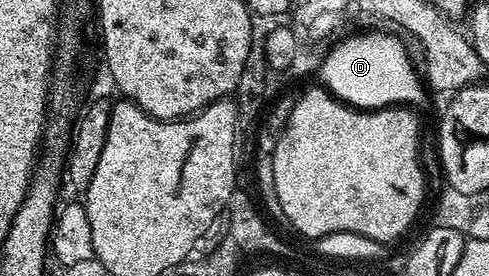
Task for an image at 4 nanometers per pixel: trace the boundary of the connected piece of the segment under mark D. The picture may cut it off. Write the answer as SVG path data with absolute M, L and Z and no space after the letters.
M368 30L350 34L326 53L318 69L321 85L349 107L361 110L393 106L419 108L424 105L429 91L414 70L411 55L402 40L384 31Z

